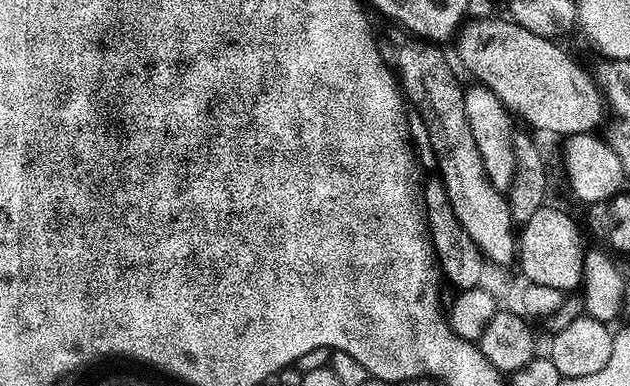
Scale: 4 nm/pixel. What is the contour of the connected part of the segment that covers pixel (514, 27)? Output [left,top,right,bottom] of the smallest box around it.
[454,19,608,137]

